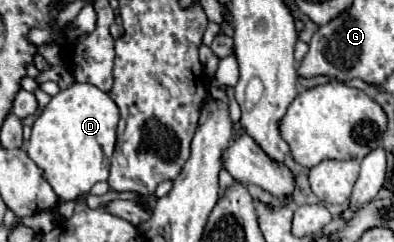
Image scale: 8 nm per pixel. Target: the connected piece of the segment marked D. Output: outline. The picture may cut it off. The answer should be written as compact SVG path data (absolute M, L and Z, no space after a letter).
M73 84L53 96L35 118L27 156L43 170L43 176L61 200L75 200L87 194L93 184L107 180L117 122L119 108L109 94L91 84Z

